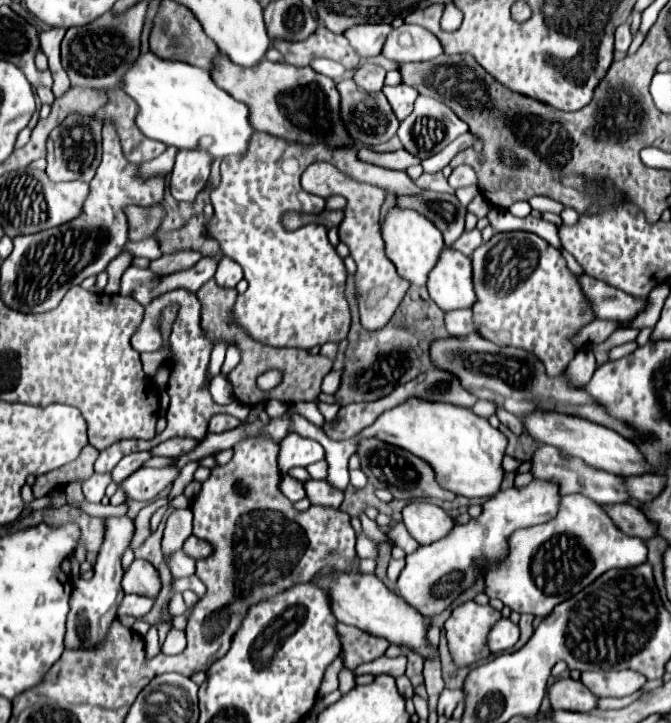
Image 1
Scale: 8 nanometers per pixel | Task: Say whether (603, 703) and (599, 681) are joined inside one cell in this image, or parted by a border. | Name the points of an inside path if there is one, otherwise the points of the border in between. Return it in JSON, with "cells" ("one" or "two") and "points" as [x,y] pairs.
{"cells":"two","points":[[599,698],[623,698],[630,696],[637,691],[640,691]]}

